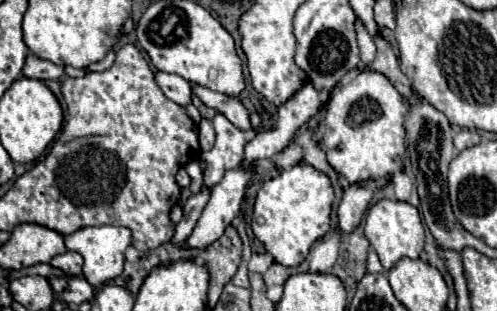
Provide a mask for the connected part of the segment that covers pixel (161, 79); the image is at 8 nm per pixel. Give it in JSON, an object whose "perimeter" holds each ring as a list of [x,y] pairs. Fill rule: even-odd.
{"perimeter":[[[156,72],[156,82],[162,88],[162,92],[174,100],[176,104],[180,104],[182,108],[186,108],[188,104],[192,104],[192,90],[190,90],[190,82],[184,80],[178,74],[168,74],[168,72]]]}

